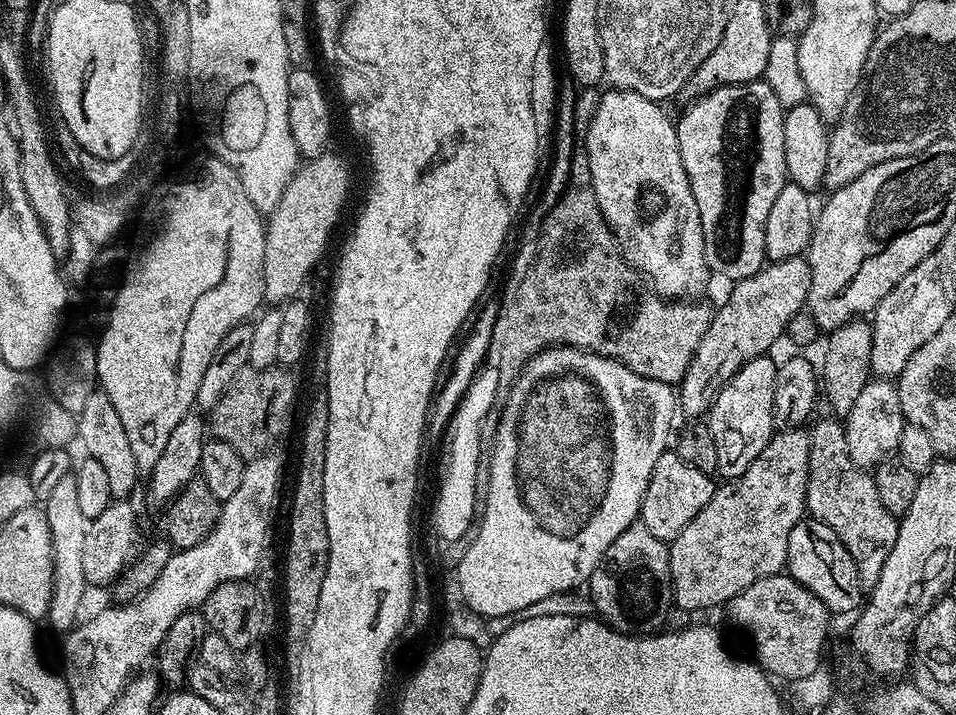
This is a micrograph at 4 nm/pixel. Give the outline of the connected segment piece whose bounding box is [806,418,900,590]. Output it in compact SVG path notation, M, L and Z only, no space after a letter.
M817 419L808 432L810 474L806 482L806 512L811 519L830 526L830 530L838 534L842 546L846 546L858 566L861 589L871 590L878 582L878 574L882 574L882 566L898 538L900 526L897 517L882 506L875 479L850 458L843 423L831 419Z

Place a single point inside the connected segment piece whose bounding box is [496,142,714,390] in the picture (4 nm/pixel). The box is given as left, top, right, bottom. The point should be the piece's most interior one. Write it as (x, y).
(570, 286)

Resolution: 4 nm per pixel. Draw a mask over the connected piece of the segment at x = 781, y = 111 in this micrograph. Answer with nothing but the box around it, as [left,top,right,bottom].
[675,78,788,282]

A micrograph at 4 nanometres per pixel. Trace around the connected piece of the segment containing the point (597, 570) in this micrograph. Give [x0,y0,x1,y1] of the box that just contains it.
[586,524,674,634]

